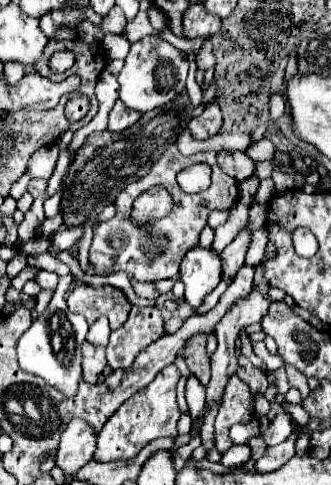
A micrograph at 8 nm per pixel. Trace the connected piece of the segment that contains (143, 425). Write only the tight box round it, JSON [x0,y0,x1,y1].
[94,364,180,462]

